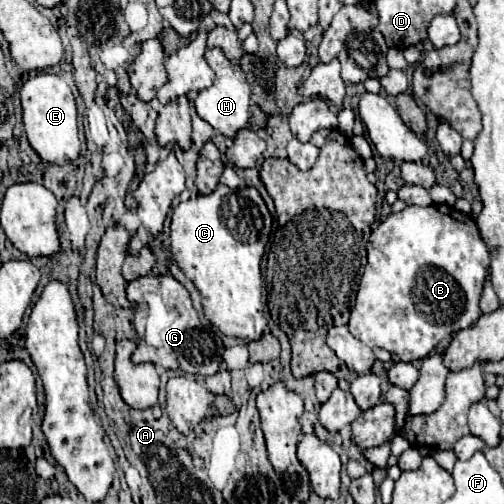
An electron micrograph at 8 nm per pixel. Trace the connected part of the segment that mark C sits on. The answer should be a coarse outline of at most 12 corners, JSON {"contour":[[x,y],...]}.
{"contour":[[256,188],[172,212],[170,252],[222,334],[260,340],[272,216]]}

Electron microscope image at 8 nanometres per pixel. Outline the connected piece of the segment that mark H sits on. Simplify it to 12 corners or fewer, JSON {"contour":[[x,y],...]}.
{"contour":[[220,48],[216,72],[194,102],[214,130],[234,138],[250,118],[250,86]]}

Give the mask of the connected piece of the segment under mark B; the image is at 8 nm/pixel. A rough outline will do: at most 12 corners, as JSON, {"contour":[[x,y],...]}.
{"contour":[[468,214],[372,231],[350,332],[404,362],[472,326],[490,254]]}

